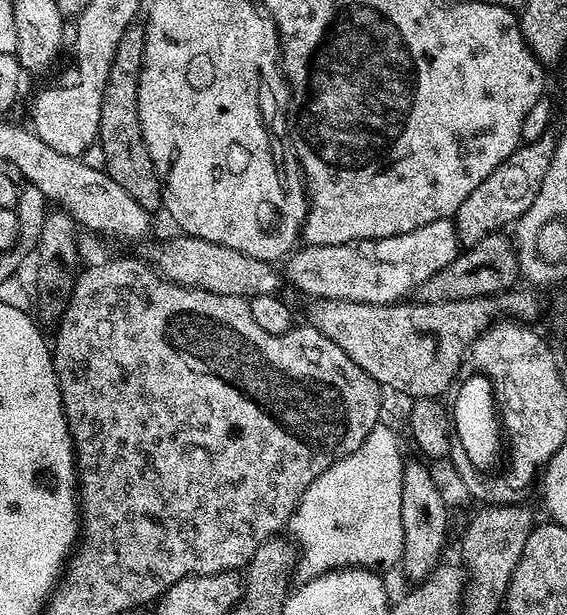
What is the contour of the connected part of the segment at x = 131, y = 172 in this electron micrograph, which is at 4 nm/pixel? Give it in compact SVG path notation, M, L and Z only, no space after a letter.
M131 25L125 29L122 39L115 50L113 65L110 67L109 79L106 81L102 95L101 121L98 126L98 146L104 154L104 170L110 178L118 181L142 209L150 213L159 212L162 207L162 176L156 172L150 149L142 137L142 121L138 121L138 85L140 70L144 64L145 28Z

